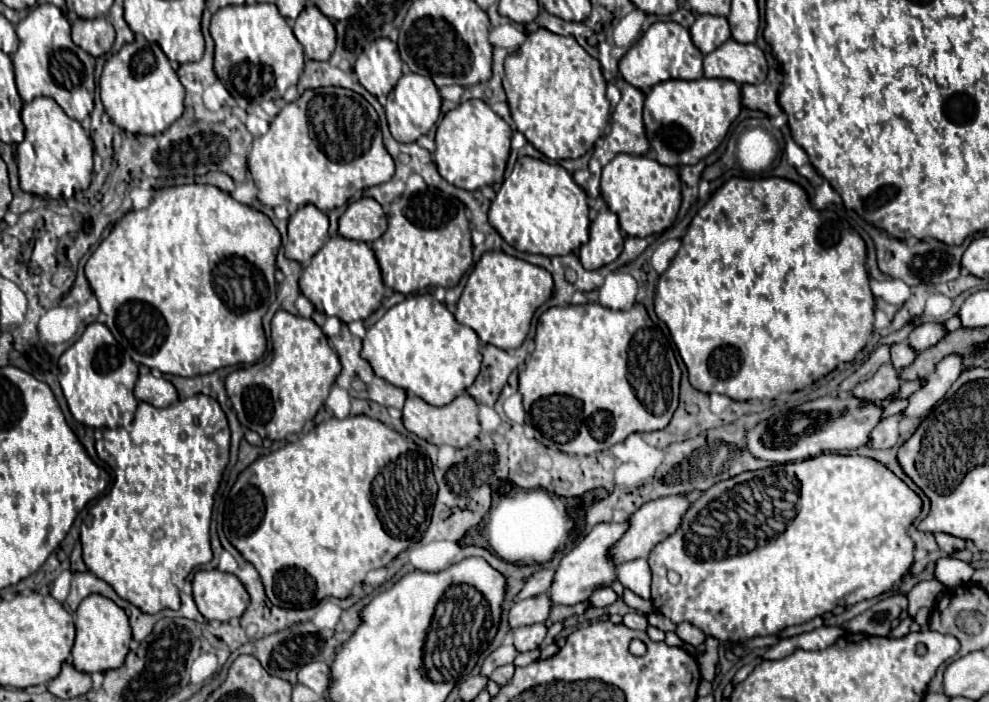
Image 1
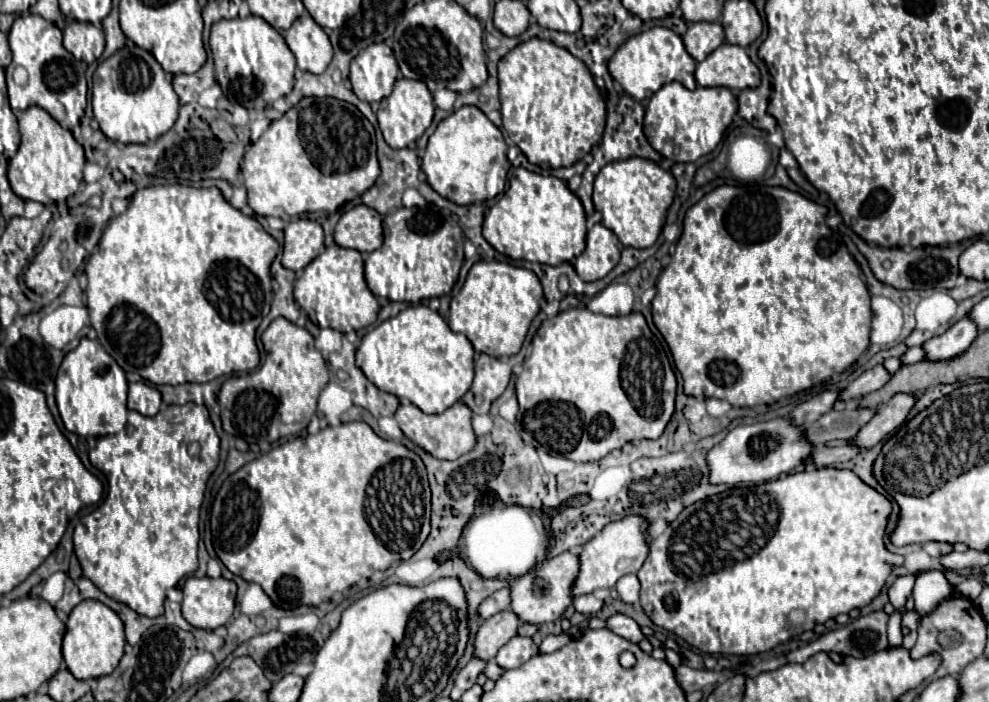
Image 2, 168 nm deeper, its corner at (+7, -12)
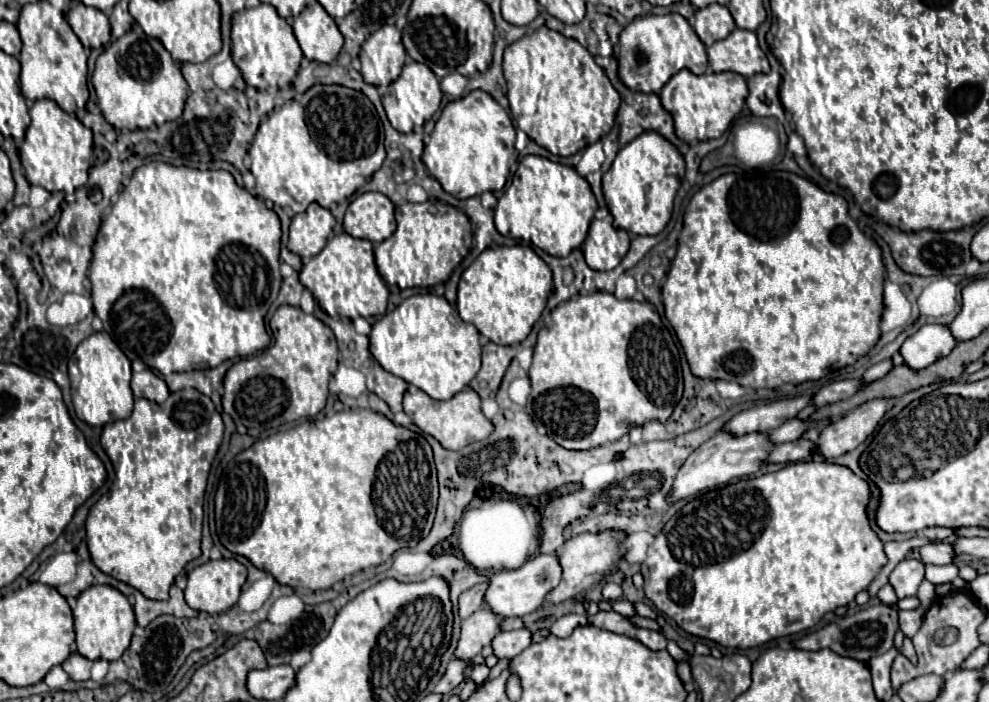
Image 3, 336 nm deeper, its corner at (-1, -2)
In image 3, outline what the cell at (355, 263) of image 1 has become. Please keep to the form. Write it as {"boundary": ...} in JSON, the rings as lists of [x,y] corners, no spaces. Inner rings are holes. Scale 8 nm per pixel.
{"boundary":[[[338,234],[328,240],[326,248],[310,258],[302,272],[302,284],[314,294],[316,302],[328,316],[372,318],[382,316],[388,306],[388,288],[374,264],[372,242],[354,238],[350,234]]]}

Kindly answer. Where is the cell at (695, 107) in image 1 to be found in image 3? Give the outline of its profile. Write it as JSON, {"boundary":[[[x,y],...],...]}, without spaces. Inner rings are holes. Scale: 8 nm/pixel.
{"boundary":[[[680,70],[674,74],[668,84],[660,92],[660,102],[664,110],[668,110],[674,118],[676,136],[684,142],[704,142],[710,138],[720,138],[722,132],[734,120],[736,108],[742,108],[748,96],[746,80],[734,72],[720,72],[720,74],[702,74],[696,76],[690,70]]]}

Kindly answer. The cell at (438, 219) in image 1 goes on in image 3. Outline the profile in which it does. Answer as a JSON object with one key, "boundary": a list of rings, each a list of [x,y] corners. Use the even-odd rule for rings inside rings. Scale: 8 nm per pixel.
{"boundary":[[[434,198],[422,204],[404,202],[398,206],[396,224],[396,232],[374,248],[378,272],[388,286],[434,288],[436,284],[444,284],[468,254],[468,246],[472,242],[472,226],[466,214]]]}

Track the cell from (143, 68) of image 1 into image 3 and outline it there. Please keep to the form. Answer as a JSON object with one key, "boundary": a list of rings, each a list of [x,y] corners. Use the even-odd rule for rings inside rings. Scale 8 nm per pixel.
{"boundary":[[[138,24],[98,56],[92,84],[104,118],[118,130],[144,130],[154,124],[162,126],[168,120],[176,120],[188,98],[188,84],[168,50],[160,40],[148,38]]]}

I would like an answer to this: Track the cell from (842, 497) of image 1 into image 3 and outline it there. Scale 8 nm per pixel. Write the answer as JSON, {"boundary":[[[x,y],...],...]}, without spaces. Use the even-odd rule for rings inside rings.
{"boundary":[[[814,460],[788,464],[788,466],[780,468],[778,472],[768,472],[768,474],[762,474],[762,476],[750,478],[750,480],[738,480],[734,484],[716,488],[712,492],[704,492],[698,498],[692,498],[684,508],[680,508],[666,522],[666,526],[656,536],[656,540],[650,544],[646,560],[642,562],[646,598],[652,600],[660,612],[674,618],[676,624],[682,630],[686,630],[688,634],[694,634],[698,638],[708,638],[708,640],[714,640],[714,642],[718,642],[722,646],[730,646],[730,648],[754,648],[754,646],[766,644],[768,640],[808,630],[826,612],[832,612],[838,606],[846,606],[848,602],[852,602],[854,596],[858,592],[866,590],[868,584],[878,576],[880,568],[888,562],[888,558],[884,554],[882,540],[870,528],[868,502],[870,502],[870,486],[866,480],[856,476],[848,466],[840,466],[840,464],[832,464],[832,462],[814,462]]]}

